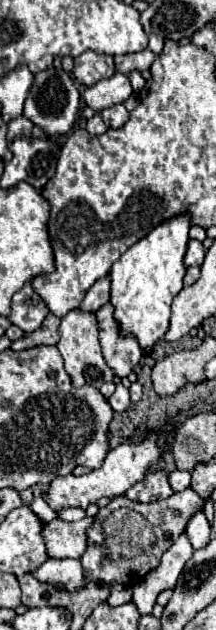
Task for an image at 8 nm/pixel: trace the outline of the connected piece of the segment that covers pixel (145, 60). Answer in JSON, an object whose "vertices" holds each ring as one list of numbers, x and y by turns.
{"vertices":[[144,51,144,53,134,53,134,55,124,55,124,57,116,57,116,59,124,59,124,67,132,67,132,69,138,69,138,71,146,71,152,61,154,61,154,53,152,51]]}

